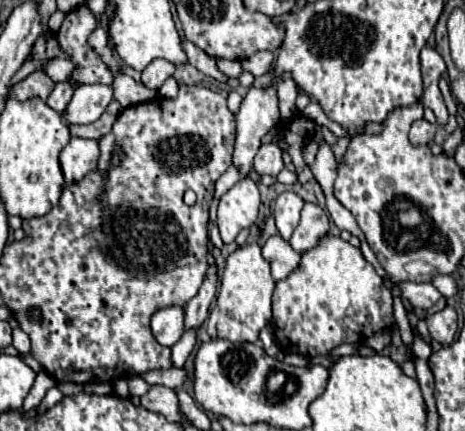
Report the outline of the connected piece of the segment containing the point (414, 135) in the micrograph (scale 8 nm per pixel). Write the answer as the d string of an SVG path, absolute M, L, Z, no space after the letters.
M418 120L418 122L412 124L408 138L410 138L410 142L416 144L416 146L426 146L426 144L432 142L434 132L436 132L436 126L434 126L434 124L430 124L430 122L426 122L426 120Z

